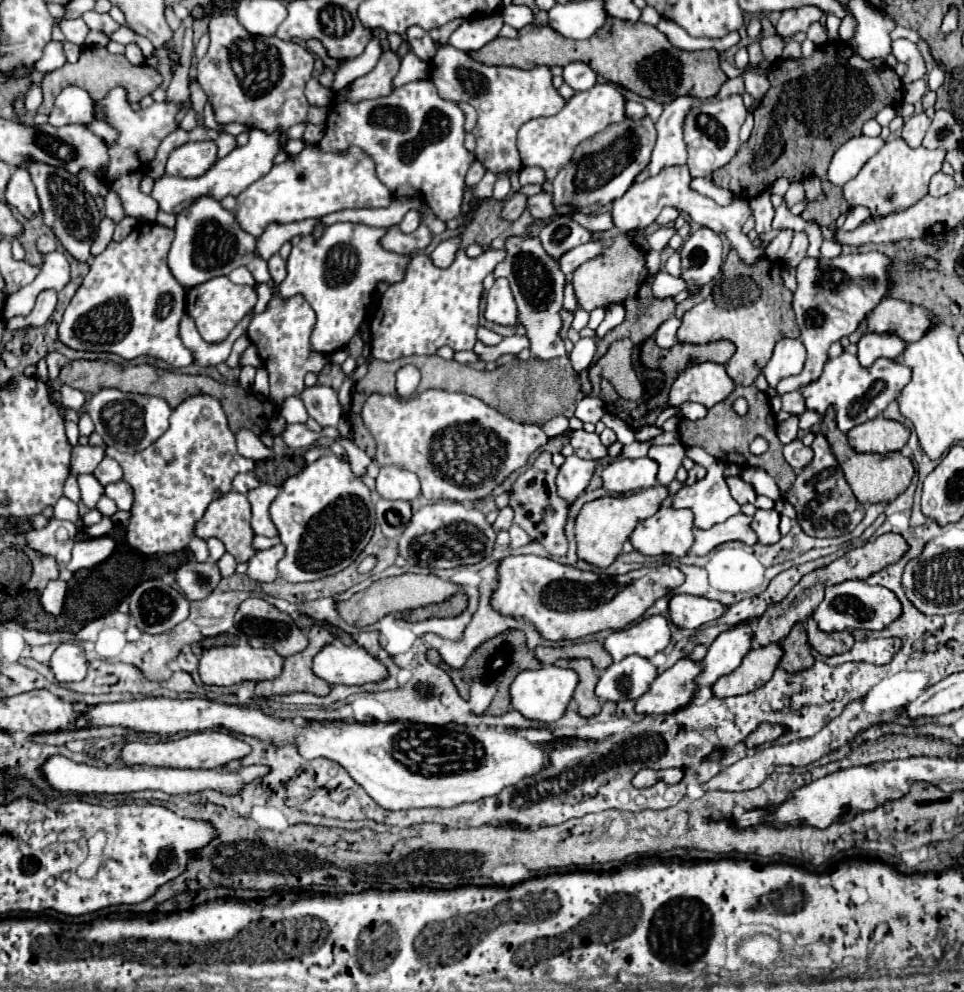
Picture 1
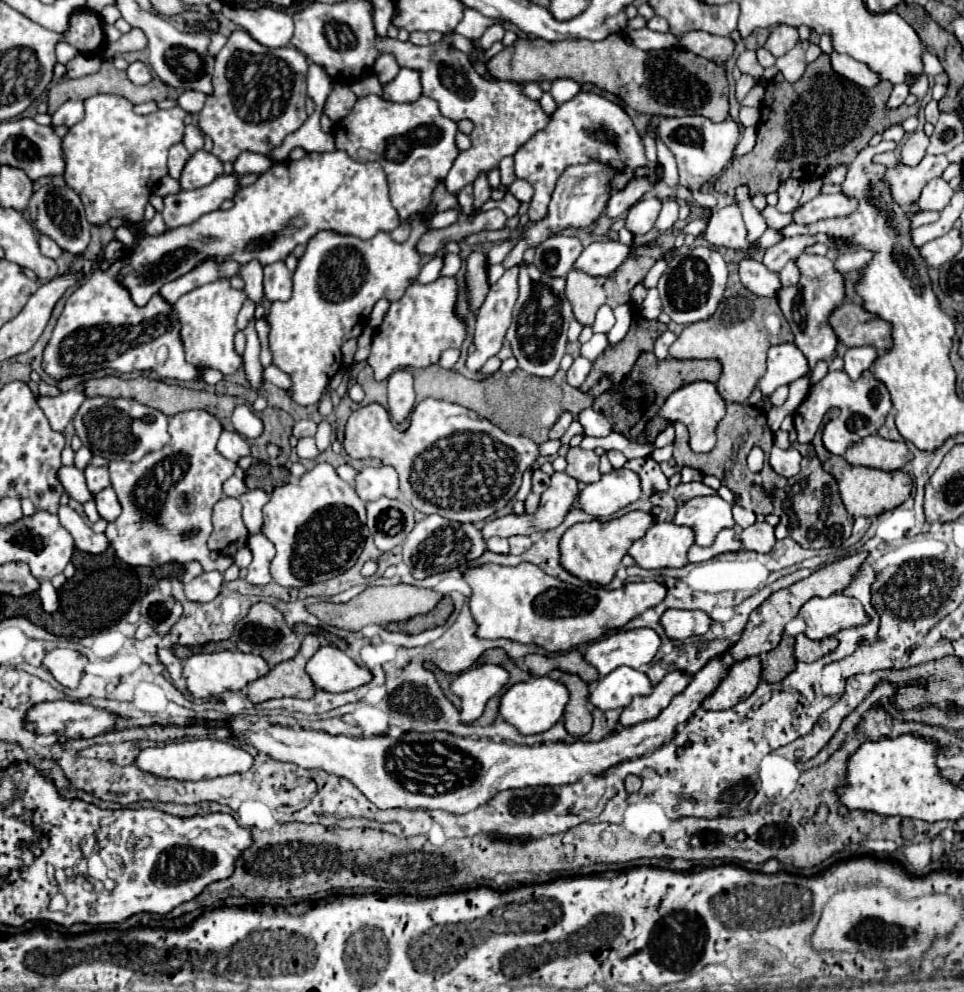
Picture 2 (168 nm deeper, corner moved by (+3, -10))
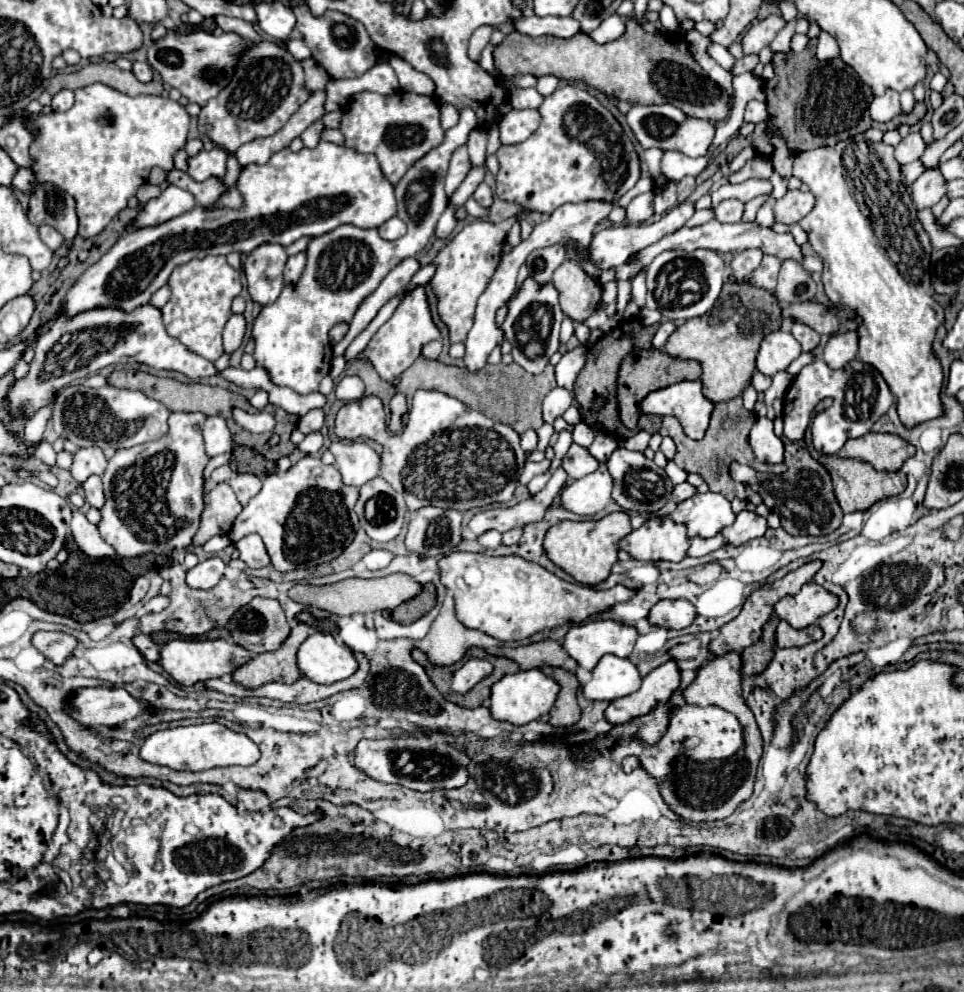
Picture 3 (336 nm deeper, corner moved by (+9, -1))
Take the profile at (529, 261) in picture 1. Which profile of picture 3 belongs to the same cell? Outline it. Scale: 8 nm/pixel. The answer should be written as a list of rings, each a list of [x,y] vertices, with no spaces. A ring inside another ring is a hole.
[[[525,280],[519,294],[509,302],[509,314],[503,324],[505,340],[511,342],[513,360],[531,374],[541,374],[553,356],[559,350],[559,326],[563,322],[563,312],[559,308],[557,290],[547,284],[541,288],[535,280]]]

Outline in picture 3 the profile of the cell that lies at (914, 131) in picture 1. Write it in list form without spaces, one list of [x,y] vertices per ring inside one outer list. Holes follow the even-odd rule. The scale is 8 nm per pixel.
[[[911,132],[907,138],[901,140],[899,146],[895,146],[895,160],[899,164],[909,164],[915,162],[923,156],[925,152],[925,142],[919,132]]]

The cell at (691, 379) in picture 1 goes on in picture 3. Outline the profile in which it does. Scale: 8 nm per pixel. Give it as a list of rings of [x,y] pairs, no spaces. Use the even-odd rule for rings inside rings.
[[[683,380],[681,384],[661,388],[661,392],[651,392],[645,396],[641,402],[641,412],[675,416],[689,438],[701,440],[709,426],[713,404],[703,396],[699,380]]]

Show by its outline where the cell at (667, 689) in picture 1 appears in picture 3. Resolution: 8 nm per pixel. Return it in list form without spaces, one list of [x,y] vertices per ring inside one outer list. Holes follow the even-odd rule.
[[[673,660],[661,664],[643,678],[643,684],[637,692],[609,702],[605,710],[605,720],[613,726],[625,724],[633,718],[649,714],[657,704],[667,702],[679,686],[679,668]]]

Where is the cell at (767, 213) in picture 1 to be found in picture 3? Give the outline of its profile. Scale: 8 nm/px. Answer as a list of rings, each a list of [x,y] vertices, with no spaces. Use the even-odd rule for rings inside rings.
[[[875,142],[867,148],[867,154],[871,156],[867,162],[861,160],[859,182],[847,180],[841,154],[843,146],[835,144],[799,152],[795,156],[793,176],[801,178],[803,184],[807,184],[807,188],[811,188],[811,194],[815,196],[815,208],[799,224],[807,232],[813,252],[817,252],[823,260],[823,284],[827,298],[831,300],[831,304],[841,304],[861,318],[861,324],[857,328],[857,356],[881,372],[891,392],[897,396],[897,410],[901,422],[907,428],[913,428],[919,422],[943,414],[943,404],[939,398],[943,386],[943,370],[939,360],[933,356],[931,342],[935,338],[935,330],[943,324],[945,318],[943,308],[929,294],[931,242],[917,218],[917,210],[907,188],[901,182],[899,164],[893,158],[893,146]]]

